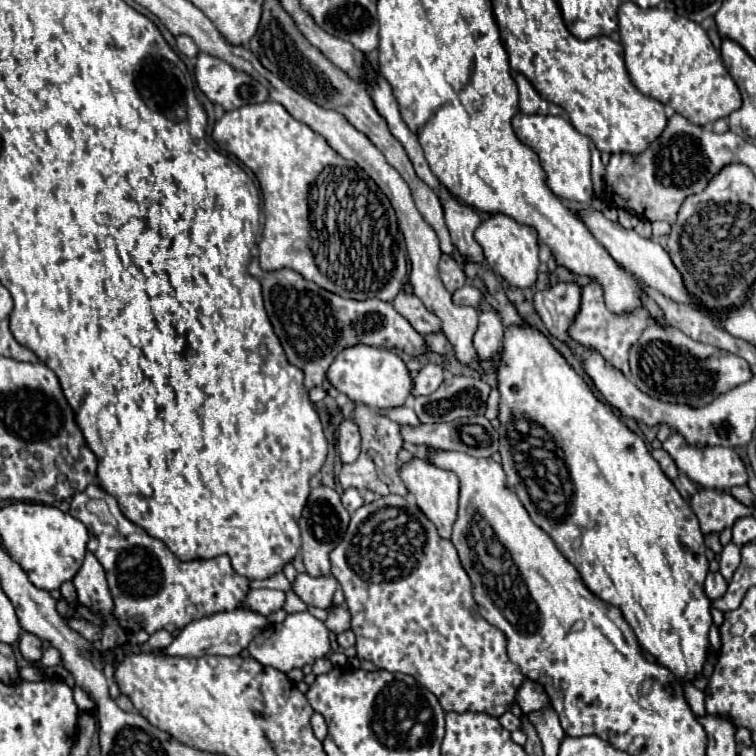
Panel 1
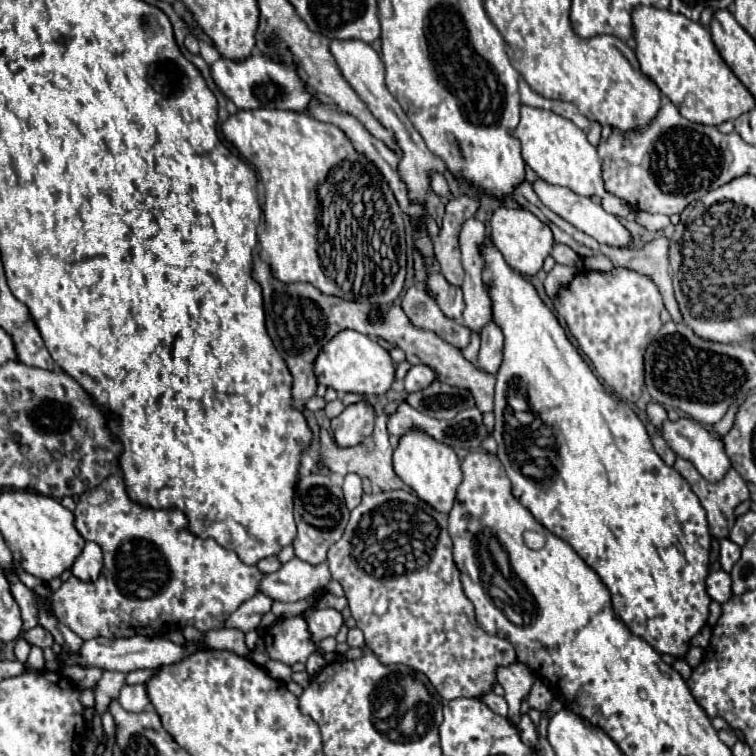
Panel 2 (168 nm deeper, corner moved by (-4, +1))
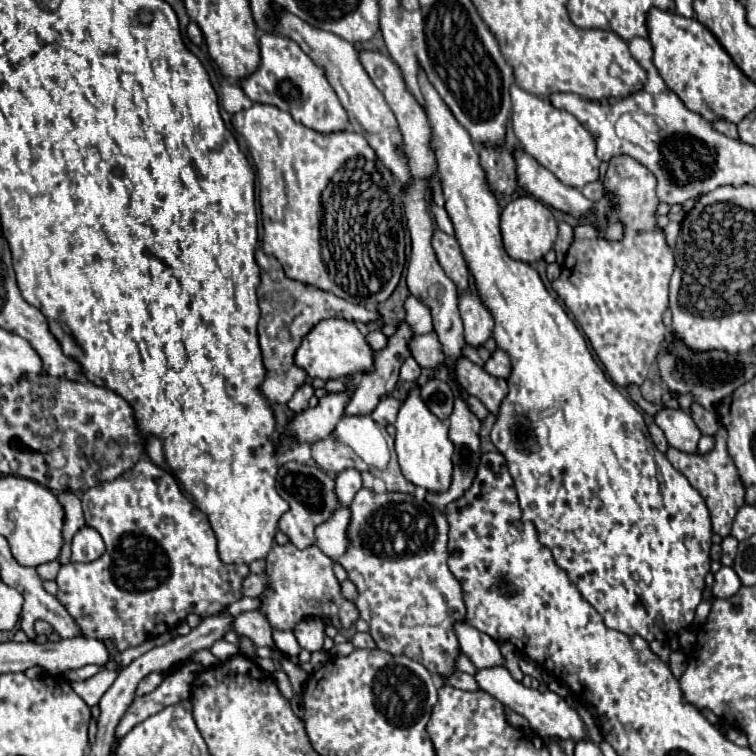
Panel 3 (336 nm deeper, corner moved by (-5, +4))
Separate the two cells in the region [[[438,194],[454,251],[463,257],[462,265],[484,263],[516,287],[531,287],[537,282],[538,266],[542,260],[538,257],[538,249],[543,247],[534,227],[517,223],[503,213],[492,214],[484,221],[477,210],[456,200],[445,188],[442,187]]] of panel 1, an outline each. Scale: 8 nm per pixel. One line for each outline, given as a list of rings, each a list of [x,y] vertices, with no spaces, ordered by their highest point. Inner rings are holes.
[[[443,187],[438,194],[454,251],[463,257],[461,264],[484,263],[483,249],[474,237],[475,230],[481,223],[482,215],[473,207],[456,200]]]
[[[503,213],[492,214],[485,221],[482,219],[476,228],[474,237],[483,249],[487,267],[512,286],[526,288],[537,282],[537,274],[541,257],[538,257],[538,249],[543,249],[539,244],[538,233],[534,227],[517,223],[512,217]]]

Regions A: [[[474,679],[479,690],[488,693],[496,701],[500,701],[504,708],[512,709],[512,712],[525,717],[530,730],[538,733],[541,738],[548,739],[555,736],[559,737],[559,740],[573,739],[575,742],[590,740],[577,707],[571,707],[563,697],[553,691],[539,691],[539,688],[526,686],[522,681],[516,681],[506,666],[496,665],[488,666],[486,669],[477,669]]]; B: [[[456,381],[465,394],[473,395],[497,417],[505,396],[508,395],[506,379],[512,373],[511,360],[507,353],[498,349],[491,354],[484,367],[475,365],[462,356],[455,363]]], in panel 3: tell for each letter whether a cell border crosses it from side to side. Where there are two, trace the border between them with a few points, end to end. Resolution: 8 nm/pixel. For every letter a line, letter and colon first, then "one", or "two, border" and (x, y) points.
A: one
B: two, border (484, 367), (493, 376), (505, 380)

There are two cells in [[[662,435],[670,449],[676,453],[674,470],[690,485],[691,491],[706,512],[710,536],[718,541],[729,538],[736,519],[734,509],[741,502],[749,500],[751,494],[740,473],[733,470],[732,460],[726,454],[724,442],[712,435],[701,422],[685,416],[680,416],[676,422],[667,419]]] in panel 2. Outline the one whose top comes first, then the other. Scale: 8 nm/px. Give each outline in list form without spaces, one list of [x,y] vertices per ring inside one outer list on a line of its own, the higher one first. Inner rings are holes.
[[[680,416],[676,422],[667,419],[663,425],[662,435],[670,449],[676,453],[676,456],[692,463],[698,473],[711,484],[720,482],[724,475],[728,473],[728,470],[733,469],[732,460],[726,454],[724,442],[722,442],[721,438],[712,435],[705,425],[701,425],[701,422],[696,422],[696,420],[685,416]]]
[[[677,457],[673,467],[674,470],[678,472],[678,475],[681,475],[682,479],[686,480],[690,485],[691,491],[694,492],[694,495],[698,498],[703,511],[706,512],[710,536],[718,541],[729,538],[729,532],[732,530],[736,519],[734,509],[736,509],[738,504],[749,500],[751,497],[749,488],[746,486],[747,483],[742,479],[740,473],[733,469],[728,470],[728,473],[724,475],[724,478],[722,478],[720,482],[711,484],[711,482],[707,482],[705,478],[698,473],[698,470],[694,468],[692,463],[683,460],[683,458]]]

